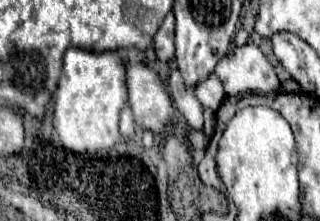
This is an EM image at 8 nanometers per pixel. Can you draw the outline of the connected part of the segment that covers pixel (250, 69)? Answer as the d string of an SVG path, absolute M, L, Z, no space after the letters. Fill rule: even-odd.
M246 44L236 48L234 56L224 56L214 72L228 96L238 96L246 92L274 92L278 90L278 78L256 44Z

